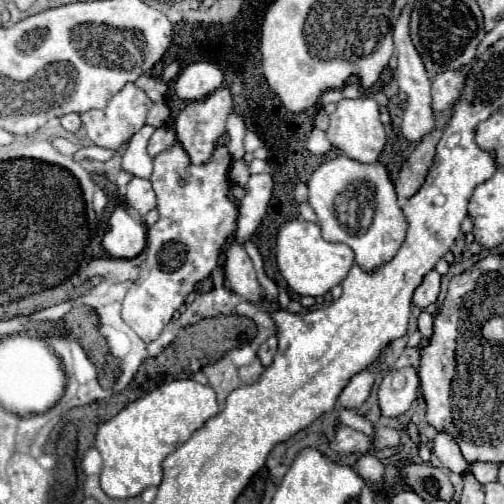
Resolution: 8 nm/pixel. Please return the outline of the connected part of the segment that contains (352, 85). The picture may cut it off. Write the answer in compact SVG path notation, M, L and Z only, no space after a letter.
M352 76L349 82L346 84L344 89L342 90L342 94L344 98L348 99L357 99L361 95L359 80L356 76Z

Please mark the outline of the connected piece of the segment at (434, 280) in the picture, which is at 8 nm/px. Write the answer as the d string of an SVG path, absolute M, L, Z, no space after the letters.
M429 270L413 294L413 304L419 308L427 308L431 302L435 302L439 294L439 284L441 284L441 274L437 270Z

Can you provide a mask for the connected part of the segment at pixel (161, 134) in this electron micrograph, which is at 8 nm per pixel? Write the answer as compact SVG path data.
M161 126L161 128L157 128L157 130L153 132L153 136L151 136L151 140L149 140L149 146L147 146L147 152L149 152L151 158L155 158L157 154L169 150L175 142L177 142L175 132L173 132L171 128L167 128L167 126Z

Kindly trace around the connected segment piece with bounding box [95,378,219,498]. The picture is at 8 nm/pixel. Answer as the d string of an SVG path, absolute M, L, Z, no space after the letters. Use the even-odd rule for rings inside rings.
M189 378L161 384L145 398L125 406L115 418L99 424L95 436L95 448L103 458L101 490L109 498L133 498L149 486L159 486L163 480L163 460L217 412L213 388Z

